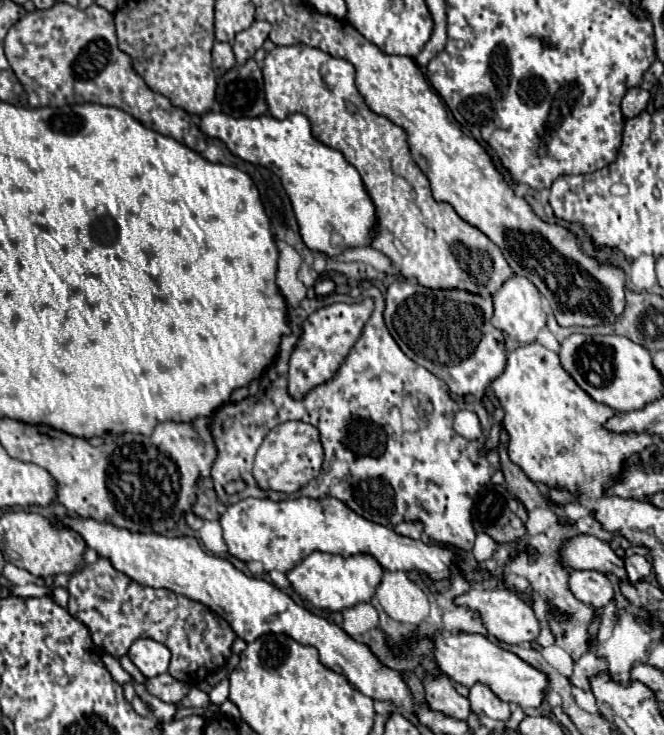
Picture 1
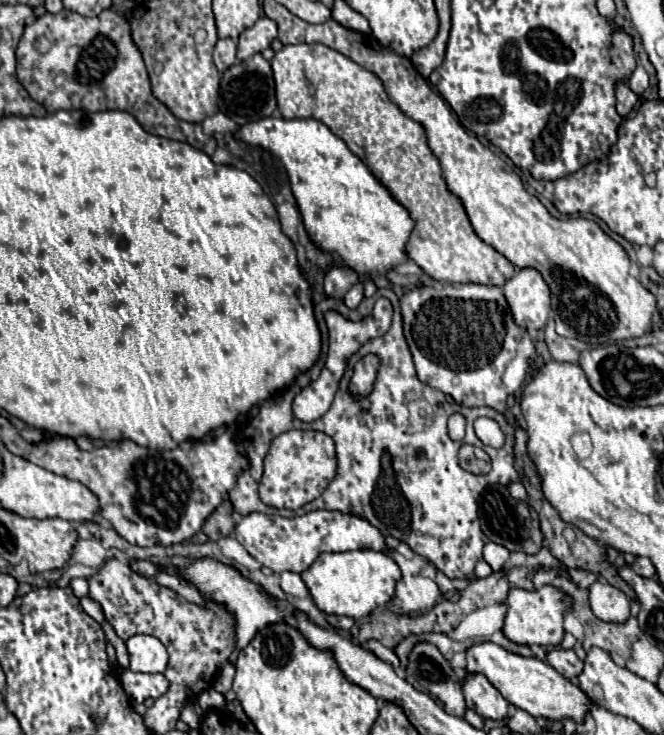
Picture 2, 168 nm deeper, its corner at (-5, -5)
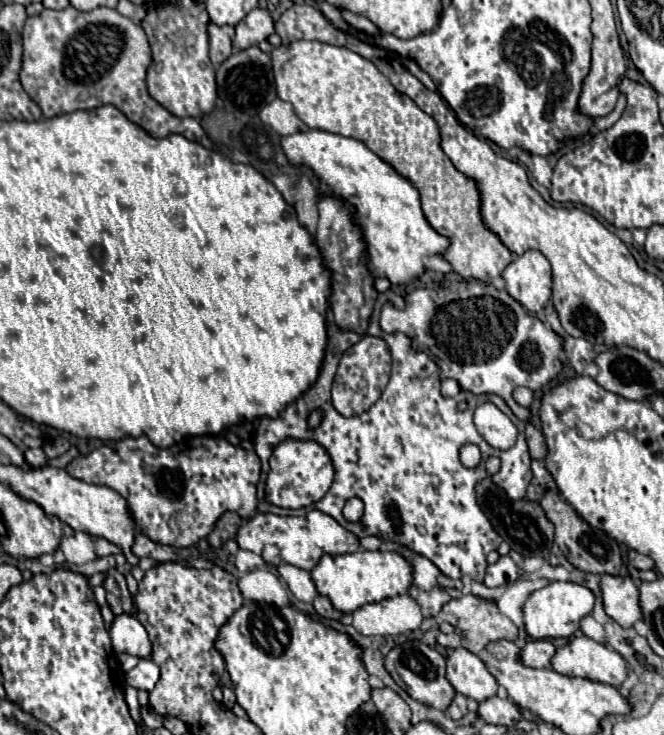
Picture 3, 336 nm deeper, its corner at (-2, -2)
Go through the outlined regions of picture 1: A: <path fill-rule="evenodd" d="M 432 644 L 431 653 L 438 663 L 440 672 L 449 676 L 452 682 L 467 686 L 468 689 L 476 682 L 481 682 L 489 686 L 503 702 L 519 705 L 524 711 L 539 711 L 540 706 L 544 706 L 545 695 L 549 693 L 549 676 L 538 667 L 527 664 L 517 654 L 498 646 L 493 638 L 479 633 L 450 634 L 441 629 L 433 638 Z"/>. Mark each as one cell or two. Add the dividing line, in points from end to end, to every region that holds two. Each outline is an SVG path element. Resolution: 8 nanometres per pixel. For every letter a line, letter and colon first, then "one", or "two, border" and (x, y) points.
A: one

